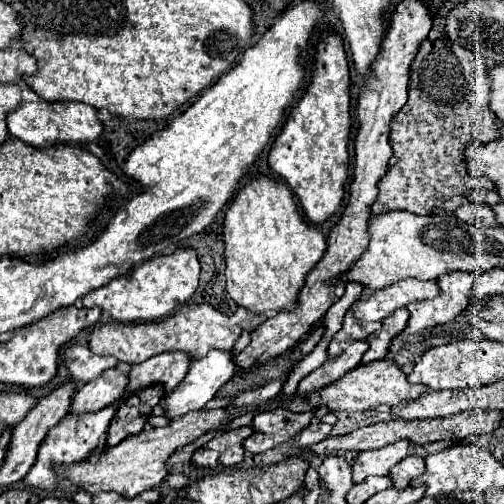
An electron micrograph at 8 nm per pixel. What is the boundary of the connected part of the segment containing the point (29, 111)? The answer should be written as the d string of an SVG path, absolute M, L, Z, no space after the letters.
M24 102L20 108L8 114L8 130L14 138L38 146L50 148L56 144L70 144L70 142L92 142L104 132L104 124L98 118L98 110L86 106L82 102Z

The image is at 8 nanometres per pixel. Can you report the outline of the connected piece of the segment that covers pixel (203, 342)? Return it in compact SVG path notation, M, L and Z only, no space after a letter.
M184 304L184 306L176 308L172 312L172 316L168 316L166 320L160 320L160 322L138 322L138 324L116 324L116 322L112 322L112 324L98 326L90 334L90 350L94 350L94 354L114 356L114 358L118 358L120 362L126 362L126 364L140 364L140 362L156 356L156 354L178 352L178 350L186 352L194 360L200 360L214 348L232 352L240 334L242 334L242 328L240 326L228 326L228 316L214 310L210 304Z

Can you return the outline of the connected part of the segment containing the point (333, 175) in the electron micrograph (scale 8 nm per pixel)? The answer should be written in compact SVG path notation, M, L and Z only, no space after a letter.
M326 34L316 48L314 78L306 94L290 112L268 154L270 168L288 182L292 192L298 196L306 218L312 224L330 220L342 206L344 184L348 182L350 170L350 132L352 114L348 60L342 48L342 40L336 34Z

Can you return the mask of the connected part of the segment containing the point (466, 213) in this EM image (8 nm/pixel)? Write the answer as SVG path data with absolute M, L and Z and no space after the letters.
M466 202L464 206L454 210L454 216L468 222L468 224L486 224L486 226L498 226L496 214L490 206L484 204L474 204L474 202Z

